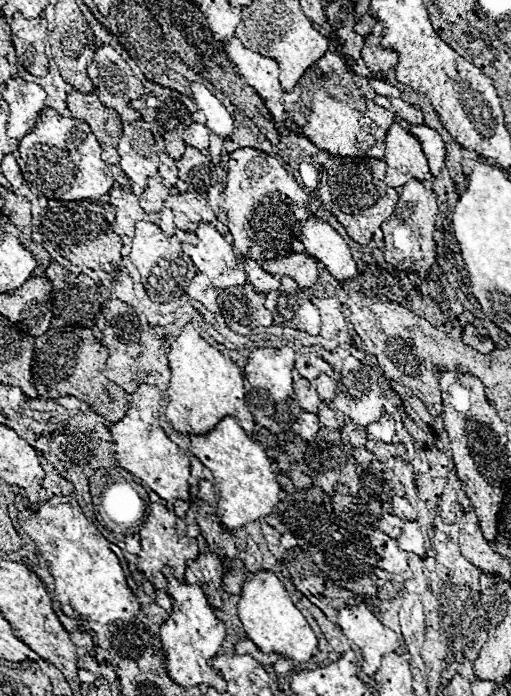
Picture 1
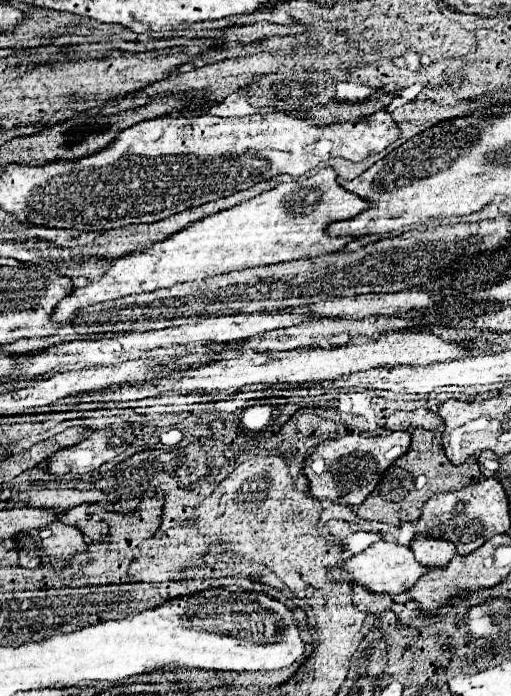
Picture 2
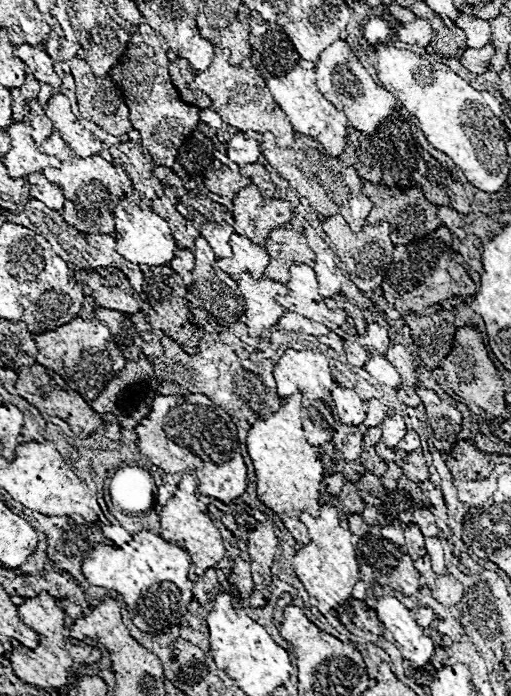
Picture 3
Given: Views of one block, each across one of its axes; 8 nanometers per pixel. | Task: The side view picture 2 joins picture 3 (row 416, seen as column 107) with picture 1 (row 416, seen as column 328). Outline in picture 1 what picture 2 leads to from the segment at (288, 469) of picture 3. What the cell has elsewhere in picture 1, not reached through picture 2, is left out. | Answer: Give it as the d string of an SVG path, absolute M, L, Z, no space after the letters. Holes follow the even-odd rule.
M186 324L176 342L168 352L170 382L168 382L168 404L166 416L172 426L184 434L204 434L210 432L224 416L236 416L240 426L250 434L254 428L254 418L246 408L244 400L244 376L242 370L226 356L222 356L214 346L210 346L194 328Z

